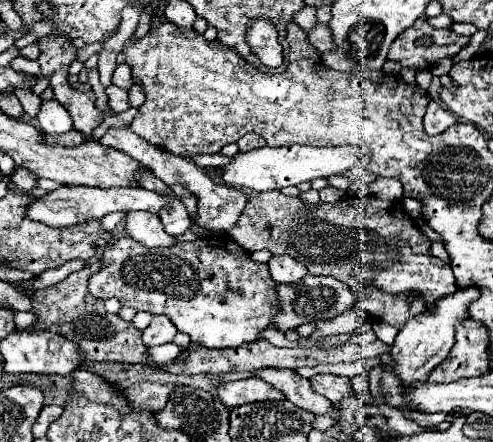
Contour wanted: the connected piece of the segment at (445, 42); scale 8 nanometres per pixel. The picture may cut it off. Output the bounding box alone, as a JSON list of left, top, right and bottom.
[389,17,471,69]

